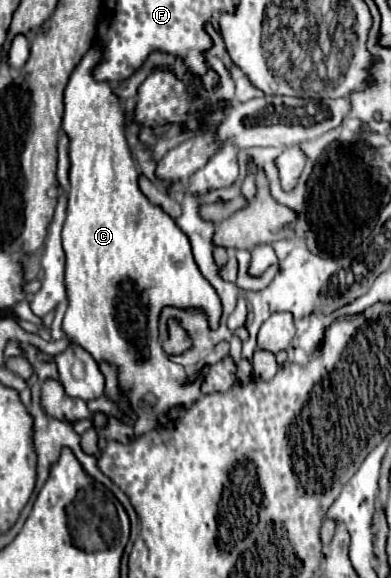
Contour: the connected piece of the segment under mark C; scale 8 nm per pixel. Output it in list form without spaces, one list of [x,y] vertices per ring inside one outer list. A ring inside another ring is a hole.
[[[93,45],[89,49],[89,53],[83,57],[83,61],[75,67],[67,87],[65,87],[65,115],[63,115],[63,129],[65,133],[71,137],[71,173],[69,173],[69,179],[71,179],[71,191],[69,191],[69,201],[67,201],[67,217],[65,217],[65,223],[63,223],[63,249],[67,253],[67,271],[65,271],[65,285],[67,285],[67,301],[69,301],[69,307],[67,307],[67,313],[63,317],[63,331],[65,331],[65,341],[67,343],[75,343],[75,345],[81,345],[83,349],[87,349],[95,361],[107,361],[111,365],[117,367],[117,379],[119,379],[119,391],[127,397],[133,413],[137,415],[135,419],[135,435],[143,435],[147,431],[153,431],[157,429],[159,425],[167,423],[169,421],[169,409],[173,407],[179,407],[181,411],[185,411],[187,407],[191,407],[203,393],[201,393],[201,381],[203,377],[207,375],[209,371],[209,365],[205,365],[201,369],[201,373],[197,375],[195,381],[189,381],[189,375],[185,371],[183,365],[171,361],[163,347],[161,347],[161,341],[159,341],[159,317],[161,317],[161,309],[163,307],[177,307],[177,309],[199,309],[205,313],[207,317],[207,323],[209,323],[209,329],[217,329],[219,327],[219,319],[221,319],[221,299],[217,295],[217,291],[209,285],[209,281],[201,275],[195,259],[193,259],[193,253],[191,253],[191,243],[189,243],[189,237],[177,227],[177,223],[155,203],[151,203],[139,189],[137,185],[137,169],[135,169],[135,161],[131,157],[131,151],[129,151],[129,145],[125,141],[125,115],[123,115],[123,107],[121,107],[121,101],[113,95],[109,83],[99,83],[99,81],[93,81],[91,77],[91,69],[93,65],[97,65],[97,61],[101,59],[101,49],[97,49],[97,45]]]

